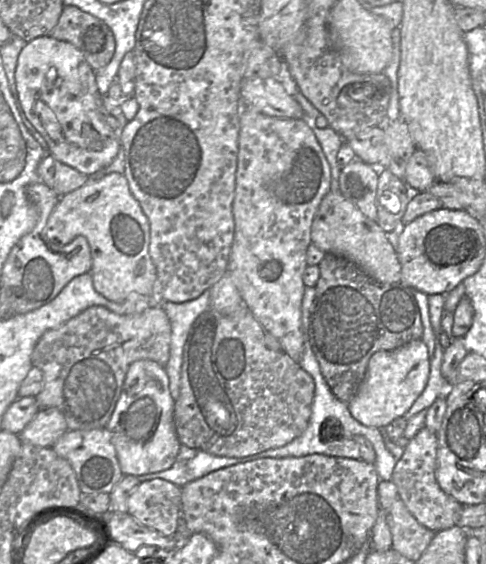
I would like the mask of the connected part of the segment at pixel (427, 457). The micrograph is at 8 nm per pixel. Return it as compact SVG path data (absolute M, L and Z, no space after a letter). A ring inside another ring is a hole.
M423 427L409 440L392 476L399 498L408 511L421 525L434 533L456 526L463 510L463 505L449 497L436 480L437 445L437 433Z

